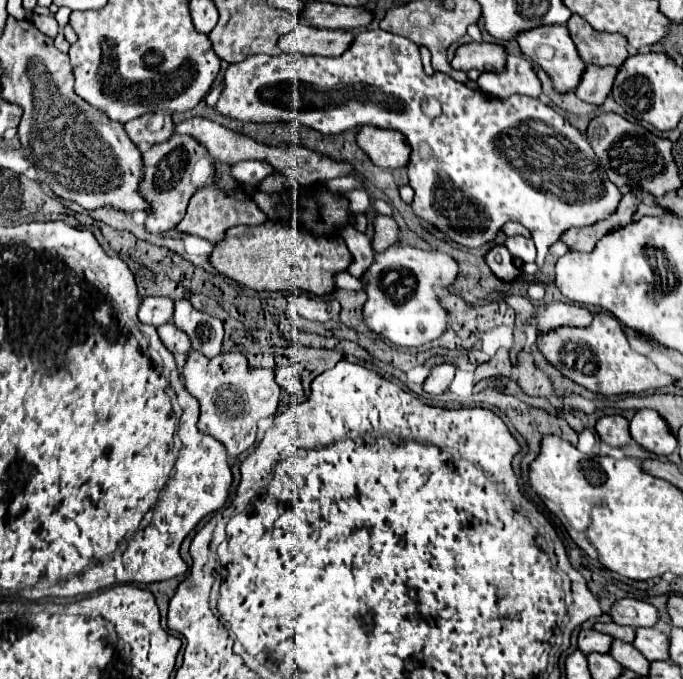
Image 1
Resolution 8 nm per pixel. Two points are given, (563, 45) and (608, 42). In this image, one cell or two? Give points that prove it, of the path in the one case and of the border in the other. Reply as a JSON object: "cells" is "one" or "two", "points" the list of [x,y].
{"cells":"two","points":[[567,26],[569,32],[571,33],[572,39],[575,41],[576,47],[579,49],[580,57],[583,57],[583,60],[587,64]]}

